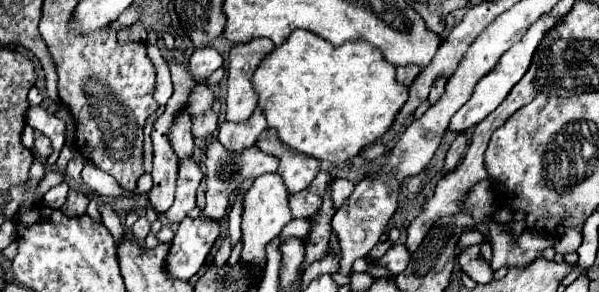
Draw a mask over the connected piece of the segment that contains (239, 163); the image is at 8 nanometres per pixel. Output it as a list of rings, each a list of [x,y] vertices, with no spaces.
[[[212,139],[206,149],[206,185],[208,187],[206,187],[206,207],[204,207],[202,215],[210,217],[210,219],[220,219],[230,205],[230,195],[234,191],[238,191],[246,179],[256,179],[258,175],[274,173],[278,169],[278,163],[280,163],[278,157],[260,151],[256,145],[246,149],[240,157],[236,157],[236,155],[228,153],[216,139]]]

